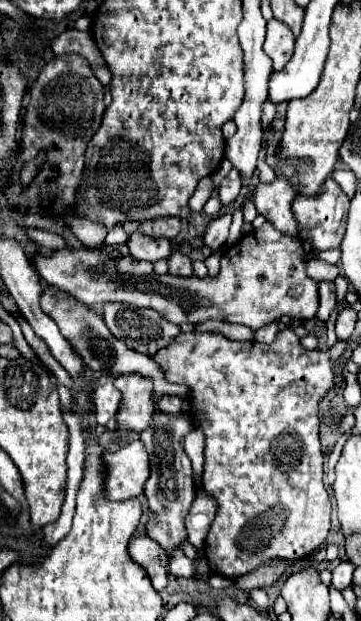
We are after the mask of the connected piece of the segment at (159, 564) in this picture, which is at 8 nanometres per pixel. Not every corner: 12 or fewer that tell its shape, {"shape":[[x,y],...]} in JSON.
{"shape":[[135,534],[129,556],[157,592],[167,586],[169,556],[147,534]]}

